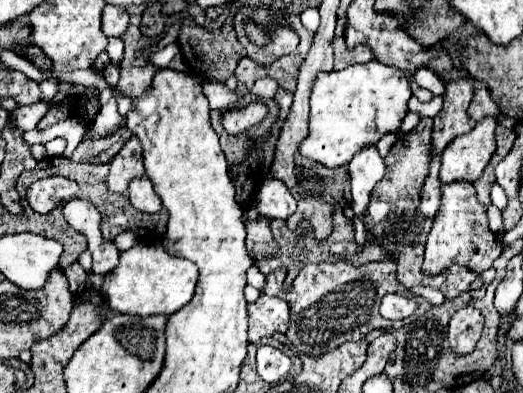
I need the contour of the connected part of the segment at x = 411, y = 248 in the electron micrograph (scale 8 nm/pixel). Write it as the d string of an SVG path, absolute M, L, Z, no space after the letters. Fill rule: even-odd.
M421 118L419 124L397 138L397 142L391 146L389 156L385 158L385 176L377 182L371 202L367 204L367 210L363 214L363 224L367 232L373 236L373 240L385 248L395 264L397 264L397 280L405 286L433 286L445 294L445 298L457 298L463 292L469 292L469 284L477 278L475 272L469 272L467 268L461 266L451 266L447 272L435 276L435 278L425 278L421 272L421 262L423 262L423 252L425 252L425 242L427 234L431 230L433 220L417 216L419 214L419 198L421 198L421 186L427 176L427 166L431 160L431 118Z

